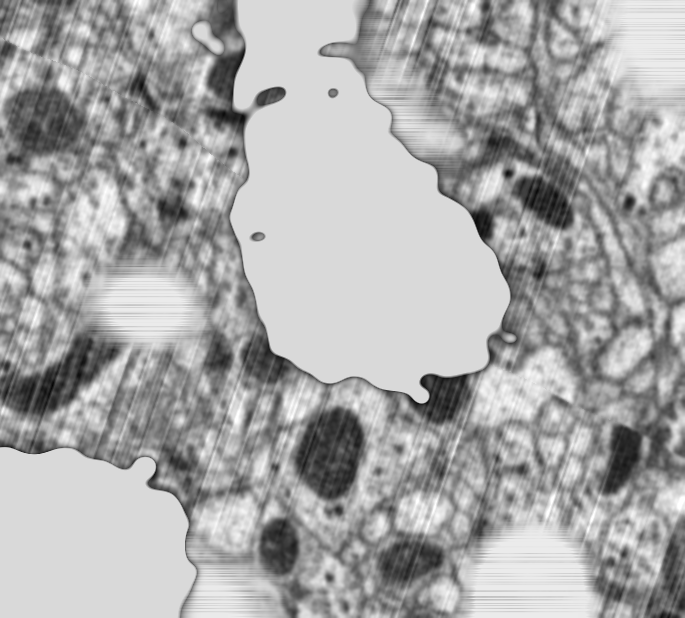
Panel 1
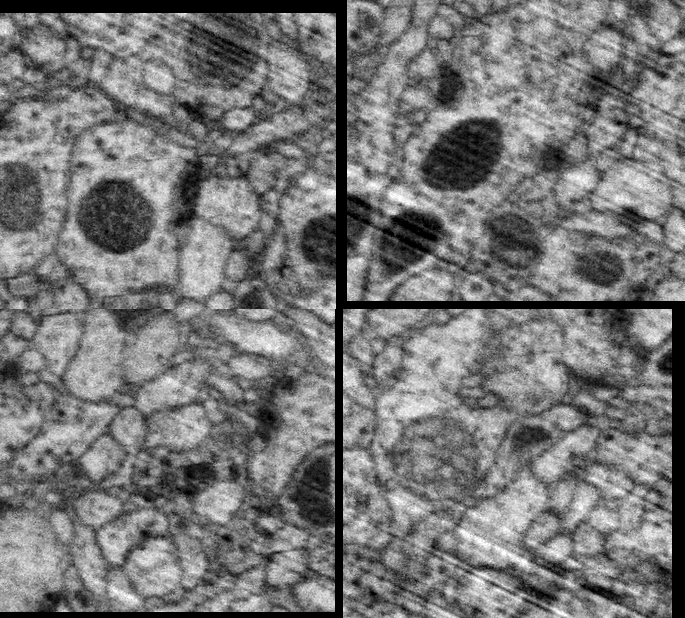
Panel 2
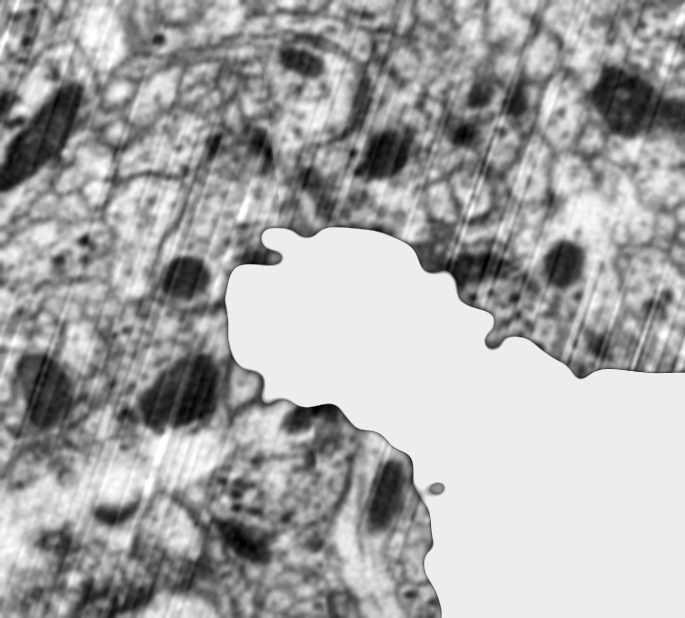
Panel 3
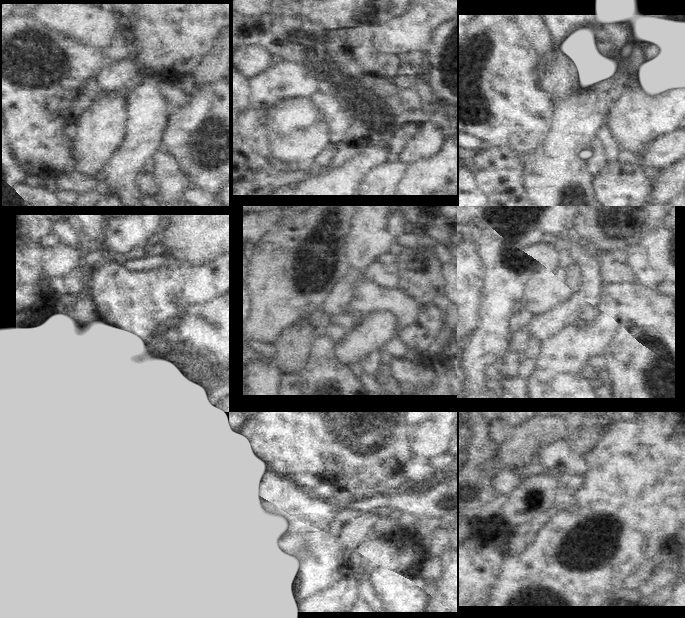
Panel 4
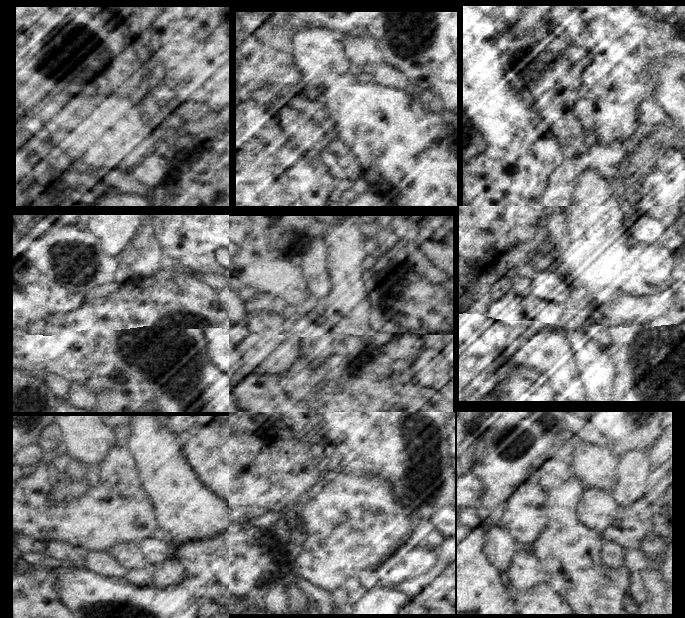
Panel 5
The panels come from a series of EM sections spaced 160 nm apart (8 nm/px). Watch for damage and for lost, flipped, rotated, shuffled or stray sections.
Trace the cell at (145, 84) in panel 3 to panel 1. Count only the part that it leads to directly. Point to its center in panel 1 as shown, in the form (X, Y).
(633, 344)

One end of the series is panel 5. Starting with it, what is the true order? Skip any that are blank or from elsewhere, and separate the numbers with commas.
5, 3, 1, 4, 2

